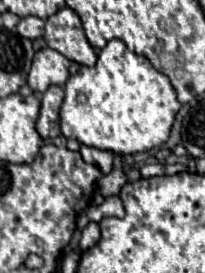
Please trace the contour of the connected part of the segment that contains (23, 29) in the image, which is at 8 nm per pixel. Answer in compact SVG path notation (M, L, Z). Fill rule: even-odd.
M27 16L27 18L21 18L19 24L17 24L17 32L23 36L23 38L29 38L29 40L35 40L35 38L41 38L43 36L43 28L45 28L45 22L37 16Z

